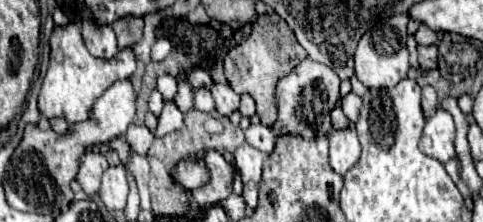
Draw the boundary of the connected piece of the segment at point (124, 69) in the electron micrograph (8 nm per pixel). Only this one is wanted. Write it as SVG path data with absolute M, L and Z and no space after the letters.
M75 24L55 28L49 44L51 44L51 62L39 92L39 112L47 120L65 118L69 124L89 120L93 104L99 98L99 94L103 94L103 90L111 86L115 80L129 78L137 68L137 60L131 48L119 50L111 62L93 58L85 48L81 32L77 32Z

